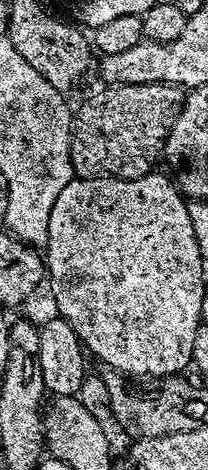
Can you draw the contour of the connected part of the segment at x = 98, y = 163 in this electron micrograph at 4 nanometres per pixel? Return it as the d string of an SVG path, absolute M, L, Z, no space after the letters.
M113 83L100 86L100 91L95 91L83 104L73 111L71 121L71 170L81 179L136 179L142 175L152 174L155 162L160 162L163 154L163 147L167 144L167 138L171 127L179 115L179 108L182 107L185 98L184 92L178 86L169 83Z

